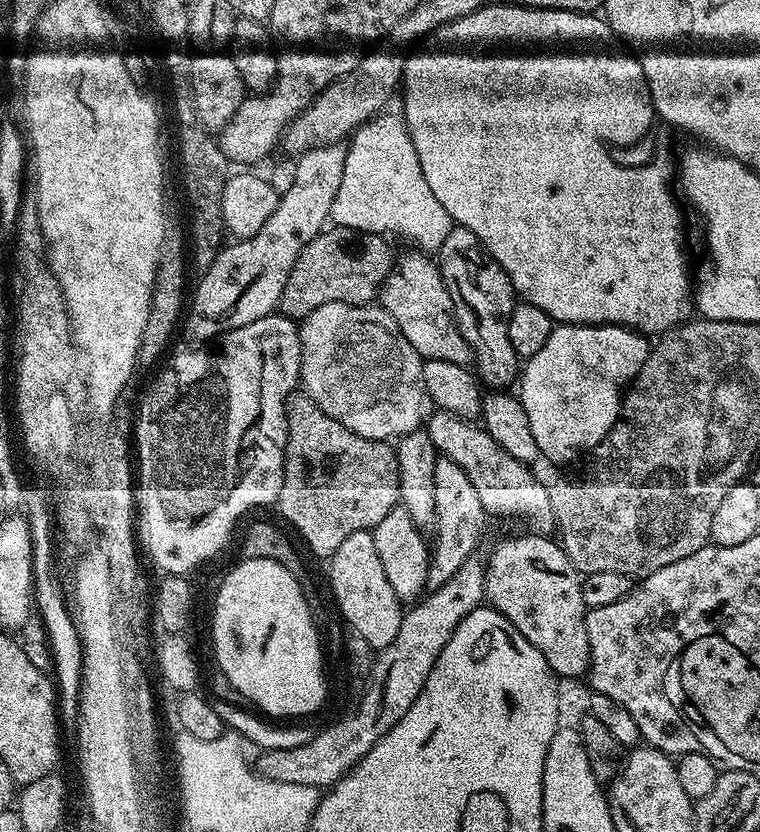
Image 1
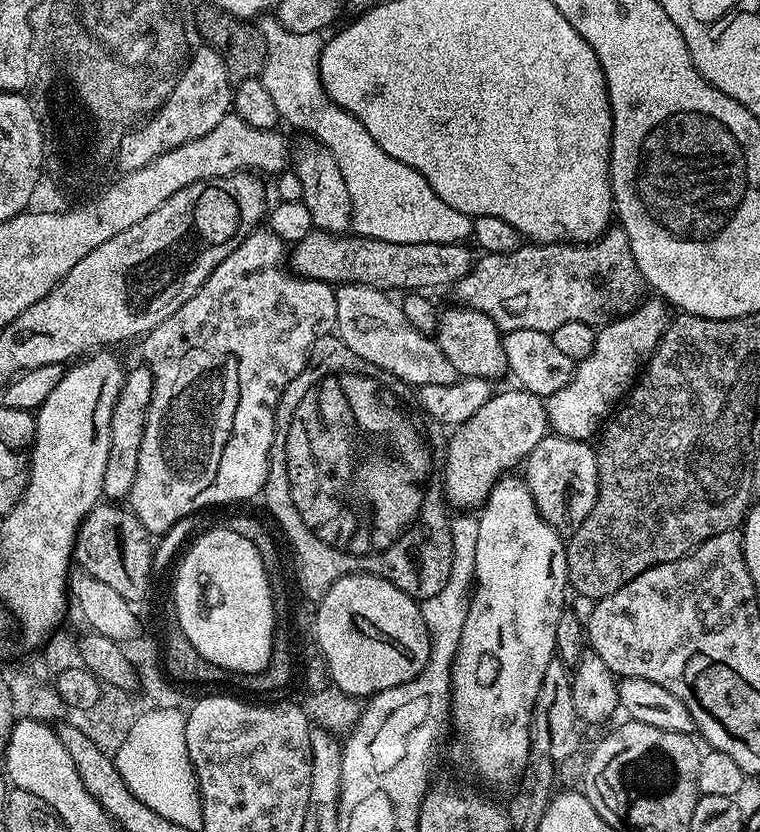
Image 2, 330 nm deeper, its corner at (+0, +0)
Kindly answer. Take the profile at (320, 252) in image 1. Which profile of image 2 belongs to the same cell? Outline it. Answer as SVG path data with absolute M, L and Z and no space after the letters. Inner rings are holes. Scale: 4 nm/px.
M609 227L607 232L588 244L521 243L513 252L490 252L481 255L474 267L455 286L455 303L473 308L493 320L501 333L514 330L538 330L551 333L565 322L586 322L603 326L630 314L642 302L640 271L630 254L630 238L623 228Z

